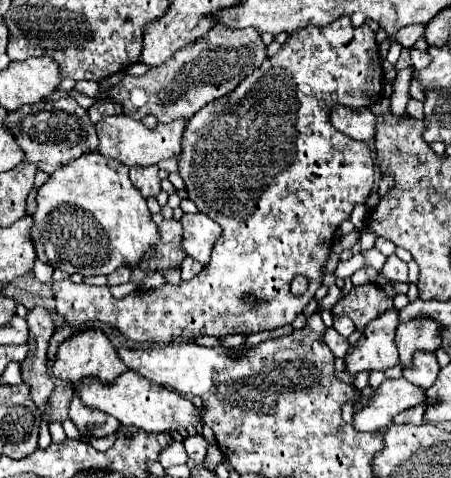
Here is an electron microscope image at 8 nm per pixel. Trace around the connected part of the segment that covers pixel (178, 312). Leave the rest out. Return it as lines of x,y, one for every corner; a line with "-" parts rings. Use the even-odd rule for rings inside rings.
338,17
326,27
304,27
292,33
280,51
240,81
228,97
208,103
186,123
178,173
184,179
188,199
200,213
222,227
212,259
202,273
180,285
166,283
158,289
134,291
122,299
114,299
106,285
94,287
86,283
76,285
70,279
58,281
52,283
58,315
76,327
102,321
118,327
132,341
152,345
168,345
180,337
192,341
200,335
248,335
292,323
322,285
322,267
342,221
350,217
356,203
366,201
374,187
375,165
368,143
336,131
330,123
330,107
336,103
353,109
369,107
380,99
382,81
384,71
376,37
368,25
354,27
348,17
-
298,275
310,281
304,295
290,293
290,283
-
246,295
254,295
258,303
250,307
244,299

